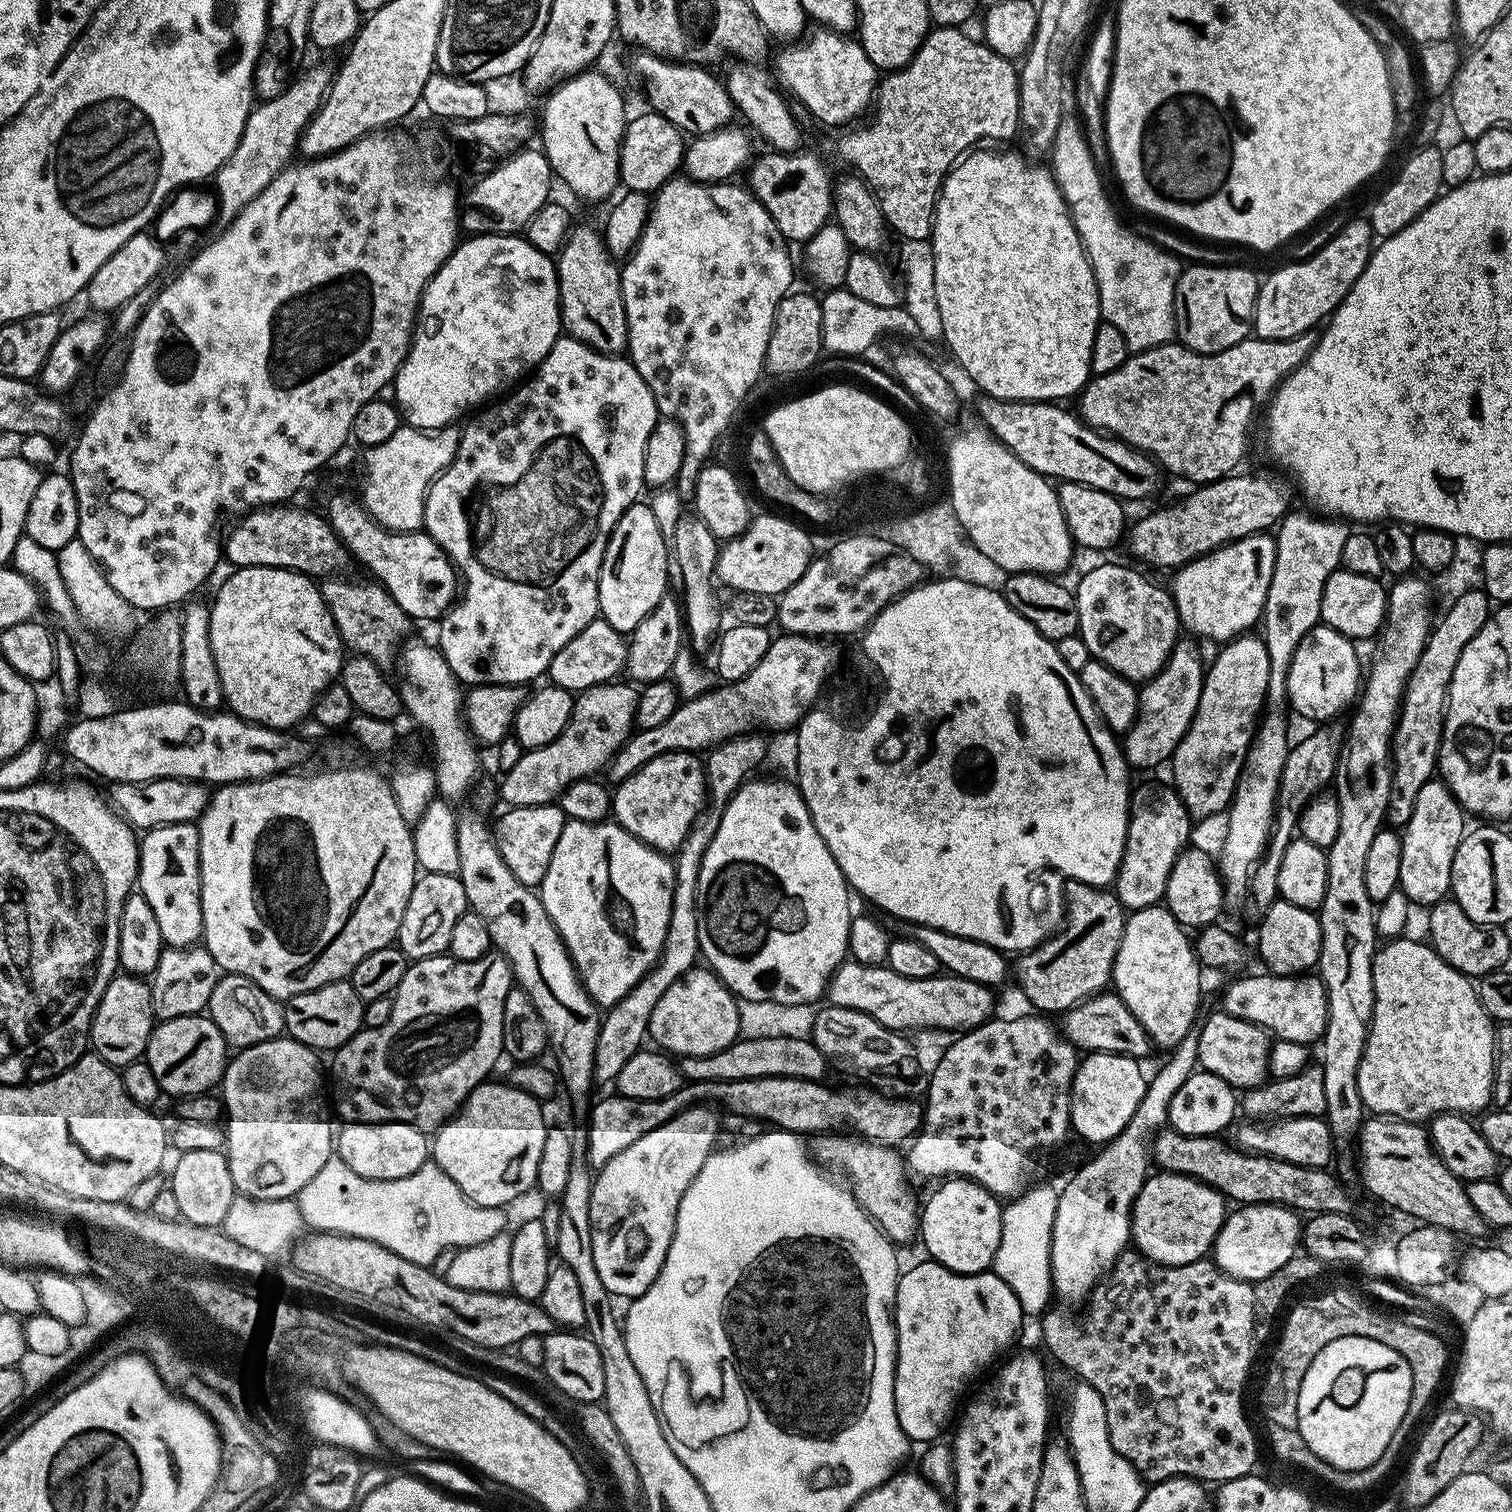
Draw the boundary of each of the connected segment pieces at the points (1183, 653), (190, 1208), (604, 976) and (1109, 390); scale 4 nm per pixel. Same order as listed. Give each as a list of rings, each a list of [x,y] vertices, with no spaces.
[[[1177,639],[1162,670],[1158,670],[1153,680],[1143,681],[1140,688],[1136,721],[1129,732],[1122,736],[1124,761],[1128,763],[1129,769],[1167,765],[1198,710],[1198,698],[1202,694],[1206,668],[1203,663],[1200,665],[1200,648],[1195,644],[1197,641],[1184,639]]]
[[[190,1150],[179,1153],[175,1158],[177,1160],[172,1168],[170,1187],[174,1190],[181,1217],[185,1221],[207,1228],[223,1225],[223,1220],[232,1208],[232,1199],[237,1199],[238,1196],[234,1178],[230,1178],[227,1155],[223,1151]]]
[[[568,820],[565,823],[562,834],[558,834],[558,846],[554,846],[554,858],[550,858],[550,866],[546,870],[546,878],[538,886],[538,895],[546,914],[554,922],[558,934],[568,951],[568,957],[572,960],[572,965],[576,967],[576,973],[580,975],[580,981],[584,983],[584,988],[588,991],[588,996],[601,1009],[607,1010],[613,1004],[617,1004],[645,974],[656,965],[656,960],[660,957],[662,946],[666,942],[666,930],[670,926],[670,906],[674,898],[674,874],[676,869],[673,861],[663,852],[657,852],[649,844],[644,844],[634,834],[630,834],[625,828],[615,822],[597,822],[591,824],[585,820]]]
[[[1303,332],[1302,335],[1294,340],[1261,340],[1259,338],[1249,338],[1230,346],[1221,352],[1196,352],[1192,348],[1186,348],[1179,342],[1169,342],[1159,344],[1153,348],[1146,349],[1145,352],[1133,352],[1129,355],[1118,370],[1110,370],[1110,374],[1092,376],[1088,385],[1080,391],[1078,397],[1078,415],[1084,423],[1095,428],[1097,432],[1103,432],[1110,436],[1115,436],[1129,448],[1137,448],[1139,452],[1147,452],[1161,469],[1173,472],[1176,476],[1181,476],[1184,480],[1193,480],[1193,485],[1203,486],[1213,484],[1215,480],[1223,480],[1226,476],[1231,476],[1237,471],[1236,468],[1244,460],[1244,455],[1248,452],[1248,431],[1252,428],[1252,419],[1256,416],[1256,411],[1263,409],[1271,401],[1273,394],[1276,393],[1280,383],[1294,371],[1301,362],[1304,361],[1312,352],[1317,337],[1312,332]]]

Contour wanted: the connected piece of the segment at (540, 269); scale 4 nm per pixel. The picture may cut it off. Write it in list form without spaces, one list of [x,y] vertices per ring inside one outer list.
[[[520,234],[469,235],[457,243],[455,250],[450,254],[450,258],[446,258],[444,265],[432,275],[430,282],[424,287],[416,318],[416,326],[412,333],[412,342],[408,346],[408,353],[404,356],[402,366],[396,371],[396,379],[394,381],[394,389],[396,388],[395,403],[398,405],[403,419],[411,427],[435,430],[455,425],[459,416],[465,415],[464,417],[467,417],[469,413],[479,409],[485,402],[499,397],[505,390],[511,389],[517,382],[523,381],[529,373],[547,358],[554,346],[554,342],[559,340],[561,335],[560,283],[556,277],[556,265],[553,257],[549,253],[539,252],[528,239]]]

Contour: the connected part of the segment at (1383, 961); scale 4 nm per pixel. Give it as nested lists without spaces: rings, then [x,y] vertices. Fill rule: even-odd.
[[[1392,938],[1388,944],[1379,949],[1372,957],[1374,1008],[1372,1024],[1369,1026],[1368,1041],[1362,1054],[1361,1064],[1358,1066],[1358,1090],[1361,1101],[1369,1113],[1380,1118],[1395,1118],[1398,1120],[1411,1120],[1413,1122],[1428,1122],[1434,1116],[1441,1116],[1443,1112],[1457,1114],[1480,1114],[1493,1103],[1492,1084],[1494,1070],[1496,1069],[1496,1024],[1483,1009],[1479,1000],[1477,985],[1469,977],[1464,976],[1454,966],[1450,966],[1432,948],[1431,943],[1409,938]]]

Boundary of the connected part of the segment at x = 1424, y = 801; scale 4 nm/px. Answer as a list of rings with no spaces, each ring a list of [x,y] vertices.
[[[1433,778],[1418,790],[1418,798],[1414,802],[1414,814],[1410,814],[1407,824],[1403,825],[1400,841],[1402,842],[1402,874],[1400,875],[1399,891],[1407,894],[1413,905],[1431,906],[1445,899],[1452,886],[1452,867],[1454,866],[1454,850],[1462,842],[1466,831],[1464,825],[1466,813],[1454,794],[1448,789],[1443,779]]]

